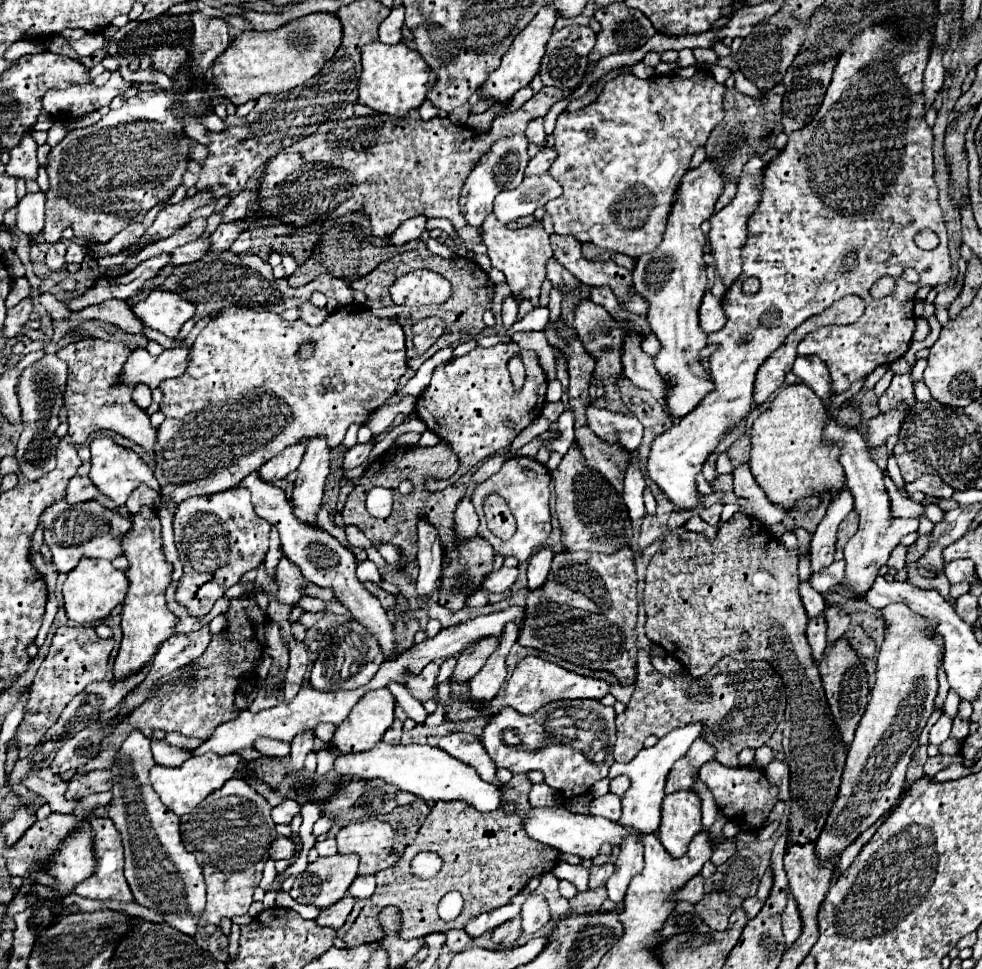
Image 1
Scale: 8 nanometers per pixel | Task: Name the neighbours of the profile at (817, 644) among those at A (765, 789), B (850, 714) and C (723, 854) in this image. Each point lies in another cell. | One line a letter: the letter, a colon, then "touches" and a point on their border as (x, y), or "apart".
A: apart
B: touches (822, 653)
C: apart

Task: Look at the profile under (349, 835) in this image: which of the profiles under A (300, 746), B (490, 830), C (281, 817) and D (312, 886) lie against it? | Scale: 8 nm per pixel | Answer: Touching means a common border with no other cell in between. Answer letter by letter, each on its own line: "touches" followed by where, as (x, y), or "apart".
A: apart
B: touches (397, 864)
C: apart
D: touches (353, 854)

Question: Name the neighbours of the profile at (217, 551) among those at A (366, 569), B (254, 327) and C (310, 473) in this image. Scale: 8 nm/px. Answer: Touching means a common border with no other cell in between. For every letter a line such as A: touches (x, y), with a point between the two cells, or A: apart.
A: apart
B: touches (208, 494)
C: apart

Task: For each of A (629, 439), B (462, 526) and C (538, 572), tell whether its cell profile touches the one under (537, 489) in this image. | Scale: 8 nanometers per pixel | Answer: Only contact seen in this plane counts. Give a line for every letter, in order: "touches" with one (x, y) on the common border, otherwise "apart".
A: apart
B: touches (476, 512)
C: touches (536, 550)

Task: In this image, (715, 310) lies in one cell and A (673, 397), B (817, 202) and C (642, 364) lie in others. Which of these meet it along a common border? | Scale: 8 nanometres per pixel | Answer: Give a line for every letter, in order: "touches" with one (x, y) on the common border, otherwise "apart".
A: touches (698, 313)
B: touches (726, 319)
C: apart

